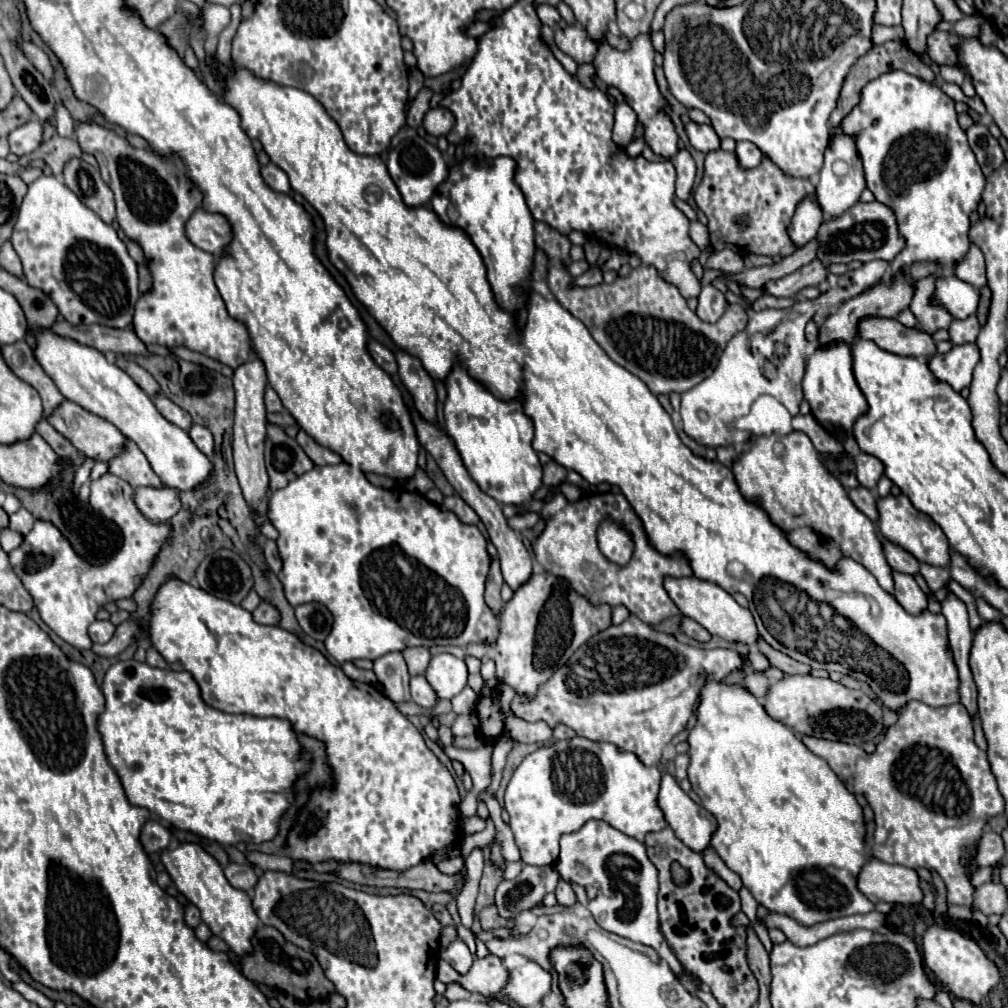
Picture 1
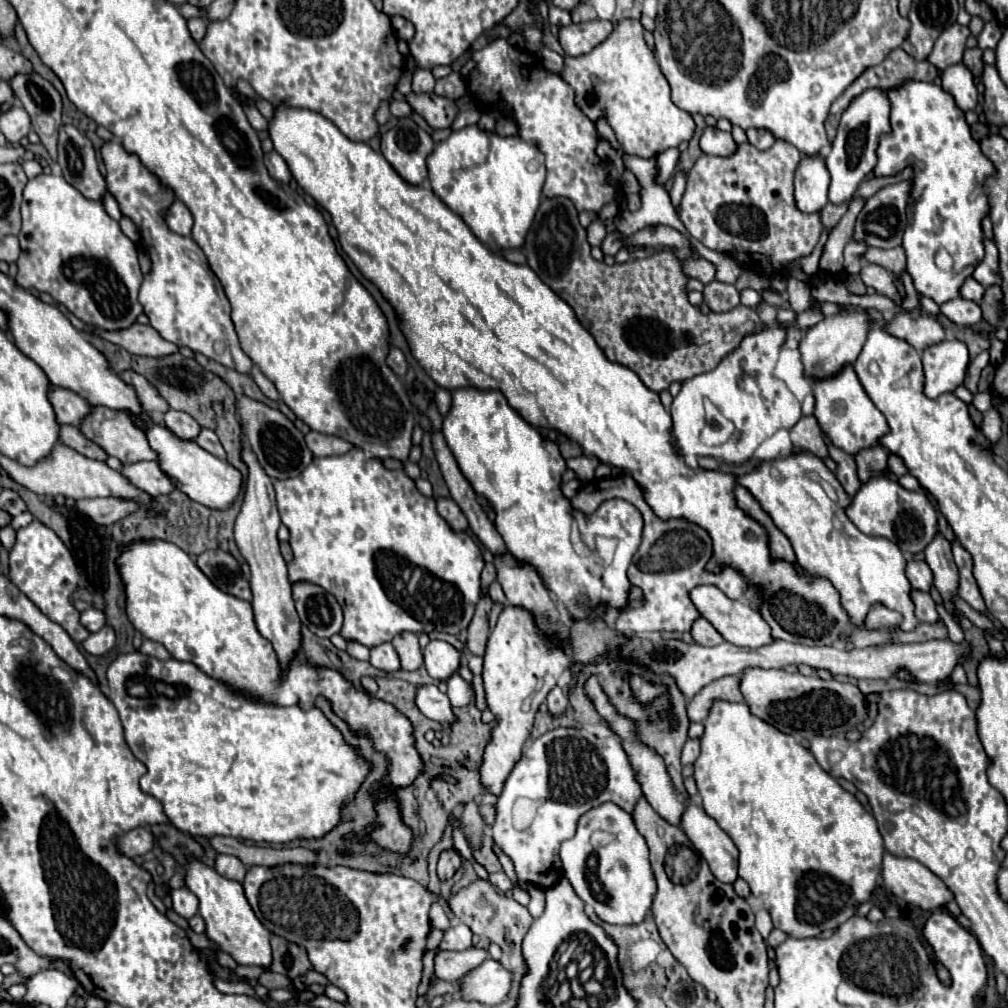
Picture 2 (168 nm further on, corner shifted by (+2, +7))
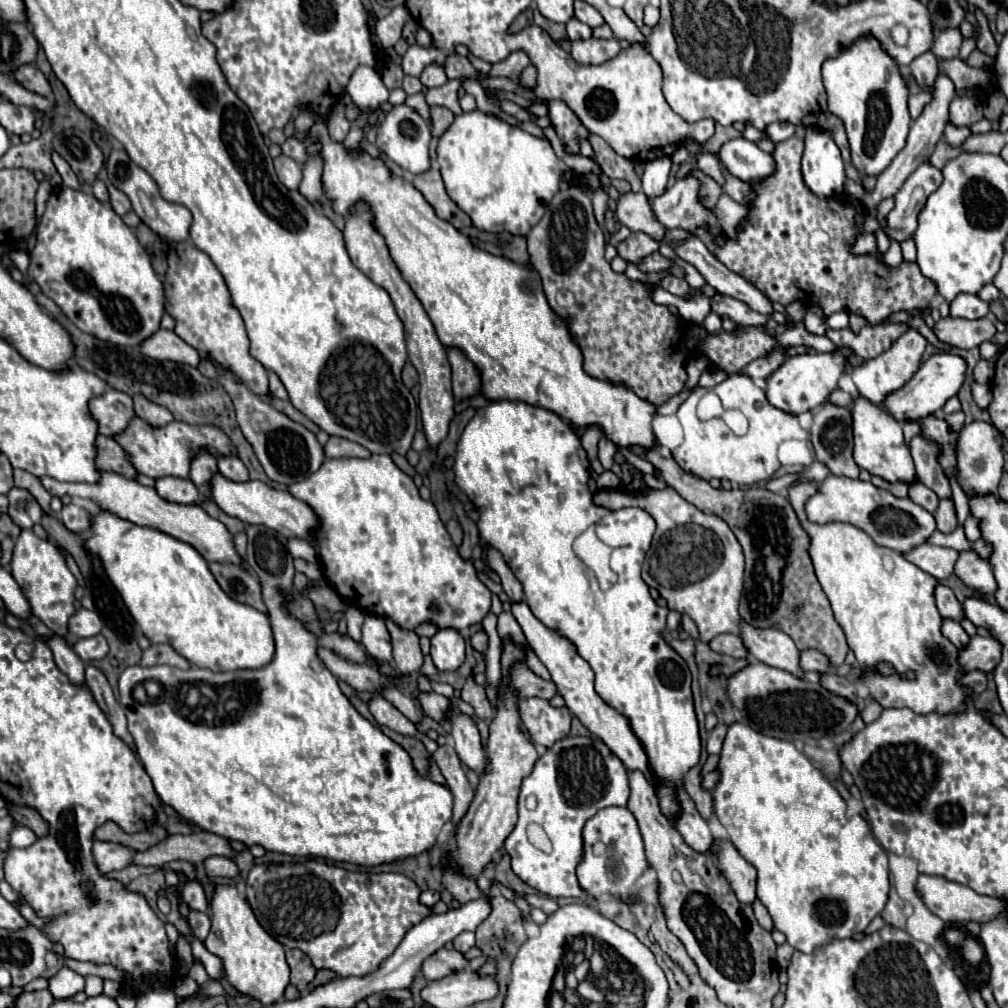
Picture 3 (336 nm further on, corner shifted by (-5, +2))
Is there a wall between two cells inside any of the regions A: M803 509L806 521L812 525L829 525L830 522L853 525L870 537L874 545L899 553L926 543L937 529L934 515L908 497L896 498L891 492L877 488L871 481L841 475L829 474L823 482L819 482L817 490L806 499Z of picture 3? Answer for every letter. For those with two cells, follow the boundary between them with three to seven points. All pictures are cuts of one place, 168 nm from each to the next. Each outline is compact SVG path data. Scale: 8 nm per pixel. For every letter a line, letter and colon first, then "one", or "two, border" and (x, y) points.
A: one

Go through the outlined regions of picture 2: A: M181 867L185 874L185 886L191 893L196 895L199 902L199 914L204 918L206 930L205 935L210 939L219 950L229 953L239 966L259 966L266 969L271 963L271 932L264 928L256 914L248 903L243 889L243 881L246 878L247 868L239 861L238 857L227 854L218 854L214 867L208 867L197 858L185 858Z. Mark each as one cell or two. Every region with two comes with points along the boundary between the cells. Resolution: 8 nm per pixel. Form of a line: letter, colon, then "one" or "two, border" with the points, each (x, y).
A: two, border (215, 866), (223, 876), (237, 880), (242, 884)

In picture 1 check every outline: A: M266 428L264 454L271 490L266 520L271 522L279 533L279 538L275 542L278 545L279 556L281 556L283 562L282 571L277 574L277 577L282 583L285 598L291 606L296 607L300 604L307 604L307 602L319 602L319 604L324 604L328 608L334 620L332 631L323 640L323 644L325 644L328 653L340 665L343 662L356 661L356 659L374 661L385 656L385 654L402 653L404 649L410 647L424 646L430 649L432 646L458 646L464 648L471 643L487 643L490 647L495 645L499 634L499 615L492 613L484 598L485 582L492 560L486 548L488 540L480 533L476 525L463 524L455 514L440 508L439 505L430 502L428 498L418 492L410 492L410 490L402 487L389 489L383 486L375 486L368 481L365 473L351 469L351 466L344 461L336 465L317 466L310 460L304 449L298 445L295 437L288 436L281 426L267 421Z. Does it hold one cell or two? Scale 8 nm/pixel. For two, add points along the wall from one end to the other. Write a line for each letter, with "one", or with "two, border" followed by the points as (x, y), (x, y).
A: two, border (314, 464), (308, 471), (305, 471), (283, 487), (271, 491)

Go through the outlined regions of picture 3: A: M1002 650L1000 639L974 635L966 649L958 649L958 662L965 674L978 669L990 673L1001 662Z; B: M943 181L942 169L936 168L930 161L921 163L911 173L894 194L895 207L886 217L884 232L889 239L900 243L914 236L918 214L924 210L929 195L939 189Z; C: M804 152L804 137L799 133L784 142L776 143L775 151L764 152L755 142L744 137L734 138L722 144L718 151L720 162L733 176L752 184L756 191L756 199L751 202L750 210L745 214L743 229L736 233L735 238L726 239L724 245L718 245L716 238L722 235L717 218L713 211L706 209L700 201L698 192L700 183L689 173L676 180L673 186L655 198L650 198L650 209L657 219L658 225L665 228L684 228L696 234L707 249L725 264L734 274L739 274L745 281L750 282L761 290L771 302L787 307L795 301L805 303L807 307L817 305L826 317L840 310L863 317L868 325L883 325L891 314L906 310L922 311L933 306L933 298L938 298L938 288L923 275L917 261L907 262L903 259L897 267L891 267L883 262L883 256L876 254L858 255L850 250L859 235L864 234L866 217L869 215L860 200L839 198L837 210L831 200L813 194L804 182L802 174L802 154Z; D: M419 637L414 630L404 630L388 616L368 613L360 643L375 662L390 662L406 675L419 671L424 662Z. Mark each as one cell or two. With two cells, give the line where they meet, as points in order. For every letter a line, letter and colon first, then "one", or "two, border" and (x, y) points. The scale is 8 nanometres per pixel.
A: one
B: one
C: two, border (772, 153), (771, 155), (776, 165), (775, 172), (761, 183), (752, 184)
D: two, border (383, 617), (382, 620), (389, 634), (392, 662)

